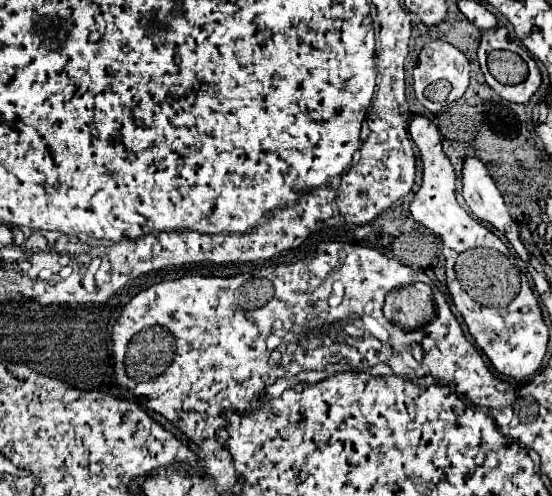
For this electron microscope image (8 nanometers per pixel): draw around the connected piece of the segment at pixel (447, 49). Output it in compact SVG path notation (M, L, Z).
M430 41L422 47L418 55L418 65L413 70L413 88L415 96L430 111L440 111L443 103L435 103L424 97L426 85L438 79L446 79L452 83L450 97L446 103L458 101L468 87L468 71L470 63L466 55L446 41Z

